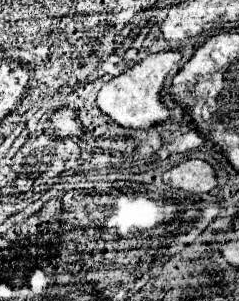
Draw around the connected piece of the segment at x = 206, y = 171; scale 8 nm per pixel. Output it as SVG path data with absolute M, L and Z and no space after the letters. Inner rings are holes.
M188 159L178 163L162 175L162 181L172 189L182 189L192 195L210 193L218 185L214 169L202 159Z

